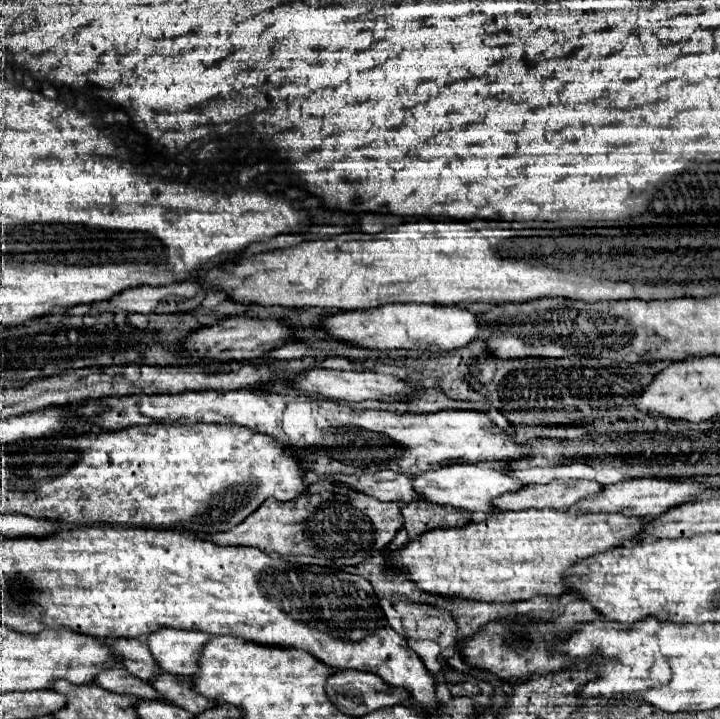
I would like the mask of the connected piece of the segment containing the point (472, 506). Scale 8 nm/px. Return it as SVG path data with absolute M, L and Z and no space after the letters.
M457 463L453 467L441 467L433 471L423 471L417 475L411 475L413 479L413 489L423 501L437 503L437 505L453 505L457 509L465 511L483 511L487 515L493 513L491 499L507 493L507 491L517 491L521 489L521 483L513 481L509 473L503 473L503 463Z

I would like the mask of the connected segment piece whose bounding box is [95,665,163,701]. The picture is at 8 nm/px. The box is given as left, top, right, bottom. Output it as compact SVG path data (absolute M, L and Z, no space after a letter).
M117 665L113 669L107 669L101 675L97 675L95 683L99 687L105 687L105 689L113 691L113 693L133 693L139 699L151 699L151 701L153 699L163 699L151 683L137 679L135 675L129 675L121 665Z

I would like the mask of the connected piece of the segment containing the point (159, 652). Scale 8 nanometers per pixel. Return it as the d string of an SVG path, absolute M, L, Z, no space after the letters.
M161 629L147 637L147 645L163 671L189 677L197 675L199 657L207 641L207 633L183 629Z

